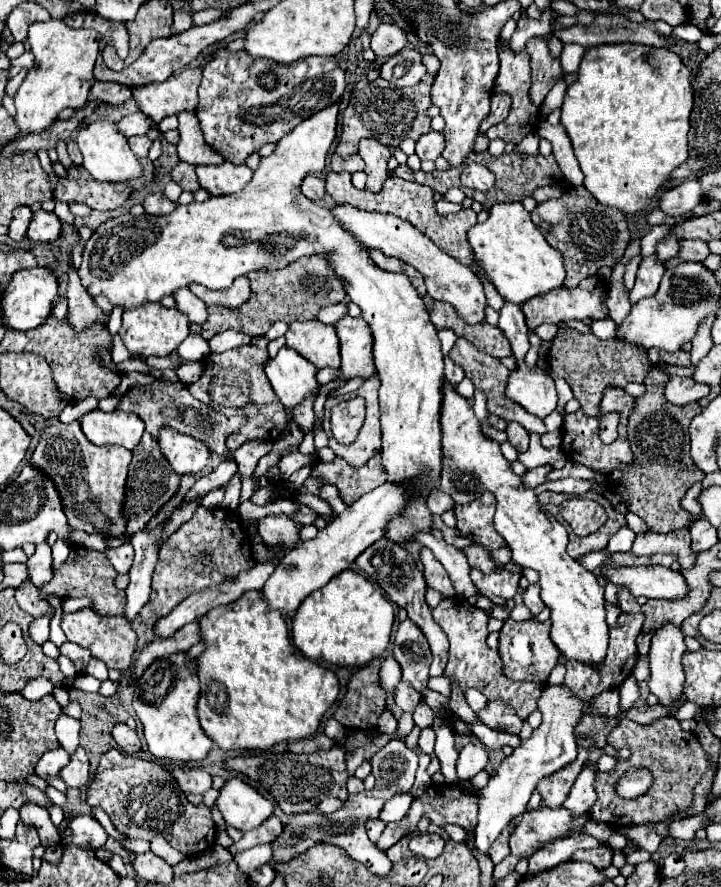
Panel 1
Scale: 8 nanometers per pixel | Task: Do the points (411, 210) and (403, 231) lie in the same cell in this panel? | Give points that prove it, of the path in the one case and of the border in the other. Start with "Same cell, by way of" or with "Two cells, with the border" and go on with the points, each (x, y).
Two cells, with the border (336, 204), (348, 204), (359, 210), (379, 211), (398, 216), (413, 224), (419, 232), (423, 232), (443, 252), (452, 256), (455, 260), (470, 266)

